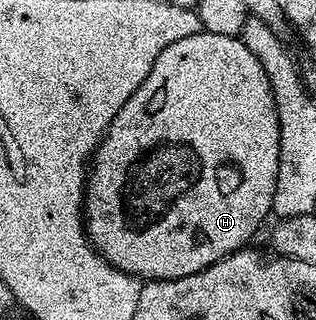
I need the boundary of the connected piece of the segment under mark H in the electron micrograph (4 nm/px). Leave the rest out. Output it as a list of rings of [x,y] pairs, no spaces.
[[[207,32],[184,36],[184,40],[176,40],[176,44],[168,44],[168,48],[160,52],[156,64],[152,64],[152,72],[144,80],[144,84],[140,84],[140,88],[132,92],[124,108],[116,112],[112,124],[106,129],[106,137],[92,155],[92,169],[88,174],[84,203],[84,221],[90,243],[109,266],[115,266],[120,272],[131,274],[139,280],[163,282],[192,276],[229,254],[243,249],[249,243],[246,241],[261,228],[262,221],[268,216],[271,217],[279,160],[280,124],[276,116],[274,93],[260,60],[256,60],[256,56],[248,52],[248,48],[238,36],[214,35]]]

